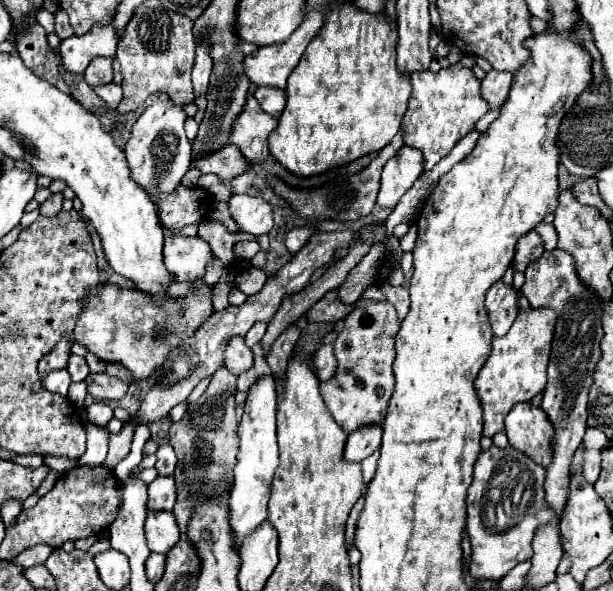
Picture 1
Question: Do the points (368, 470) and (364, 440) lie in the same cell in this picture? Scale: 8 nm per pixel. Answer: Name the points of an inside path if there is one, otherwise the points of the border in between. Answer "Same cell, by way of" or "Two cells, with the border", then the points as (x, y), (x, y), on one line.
Two cells, with the border (361, 462), (367, 456), (369, 456), (369, 454), (375, 453), (377, 450), (379, 450)

